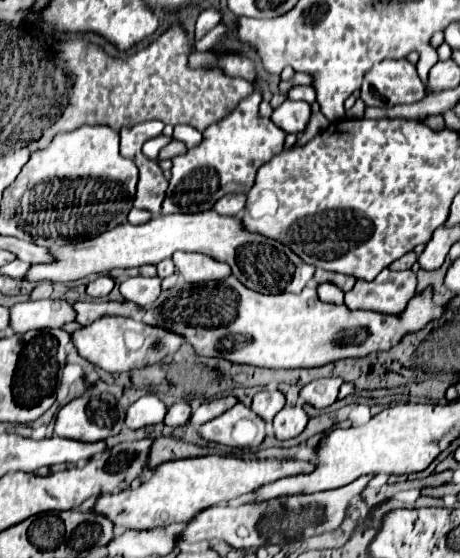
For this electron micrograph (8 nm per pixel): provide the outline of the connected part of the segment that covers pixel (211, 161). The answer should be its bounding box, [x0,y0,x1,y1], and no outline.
[163,90,285,214]

